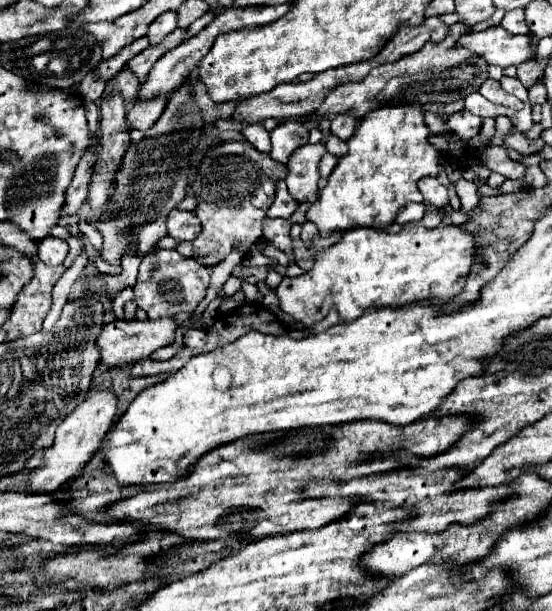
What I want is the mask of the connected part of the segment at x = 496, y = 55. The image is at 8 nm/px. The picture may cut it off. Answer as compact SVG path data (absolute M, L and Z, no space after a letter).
M502 26L486 28L482 32L466 32L456 42L456 48L466 48L482 56L488 64L494 64L500 68L506 68L512 64L518 66L534 58L528 36L514 36Z

